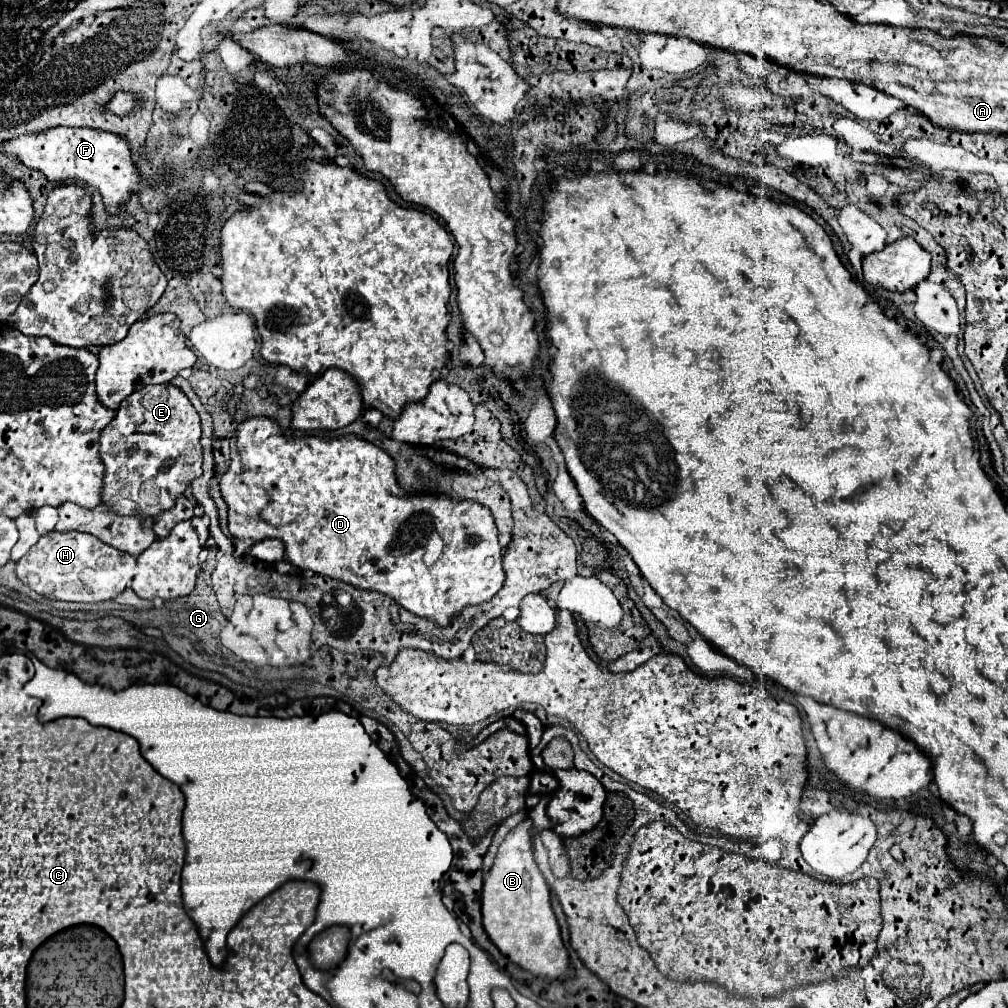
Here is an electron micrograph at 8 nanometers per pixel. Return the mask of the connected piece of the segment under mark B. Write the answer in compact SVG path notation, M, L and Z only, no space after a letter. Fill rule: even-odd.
M531 819L519 823L501 843L491 871L483 879L483 927L499 951L515 965L547 981L571 977L569 953L551 909L549 887L535 865L531 845Z

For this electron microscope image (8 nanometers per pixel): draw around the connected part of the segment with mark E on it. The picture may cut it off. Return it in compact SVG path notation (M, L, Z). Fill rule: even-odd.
M147 385L131 393L119 409L115 419L101 431L99 455L105 465L101 485L101 503L117 515L147 515L157 517L171 509L175 499L201 475L201 419L185 393L175 385Z

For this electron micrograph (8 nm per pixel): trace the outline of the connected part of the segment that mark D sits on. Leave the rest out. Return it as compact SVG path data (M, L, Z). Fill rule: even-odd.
M255 417L255 419L243 421L237 427L237 431L233 433L233 437L229 439L229 443L231 443L231 467L221 477L221 495L229 507L229 531L235 539L255 539L255 541L261 541L265 537L281 539L285 543L285 559L291 561L293 565L315 571L319 575L327 575L327 577L351 583L353 587L359 587L359 589L385 593L391 599L395 599L395 603L399 603L401 607L411 611L413 615L431 619L433 623L439 623L439 625L447 625L447 621L453 619L457 613L461 613L461 609L467 605L489 601L503 587L503 579L505 579L505 573L501 567L503 549L497 541L497 527L495 527L491 511L487 511L485 505L479 505L475 501L451 501L449 497L443 497L443 495L441 497L405 495L405 491L399 487L399 483L395 479L395 461L381 447L377 447L357 435L347 435L341 439L321 439L321 437L285 439L279 433L279 425L273 419L265 419L265 417ZM429 531L435 531L443 539L445 545L443 545L441 557L431 567L425 567L423 539L425 539L425 533L429 533Z

